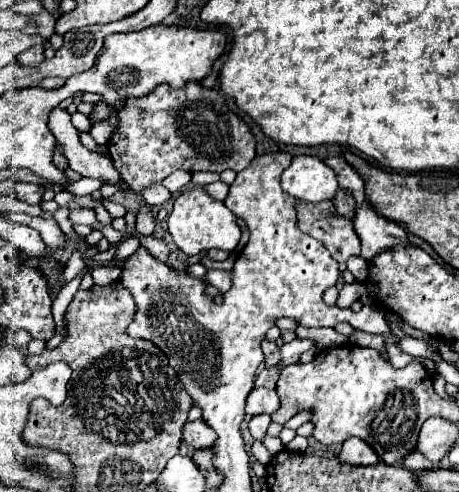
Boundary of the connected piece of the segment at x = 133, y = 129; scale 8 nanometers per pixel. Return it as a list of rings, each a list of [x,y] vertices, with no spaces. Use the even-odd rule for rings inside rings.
[[[190,82],[178,90],[158,86],[146,98],[128,100],[120,110],[120,124],[108,146],[110,158],[126,184],[140,194],[142,190],[160,184],[174,170],[234,170],[242,172],[256,156],[256,142],[250,128],[226,106],[220,90],[204,90]],[[118,142],[124,142],[120,147]]]

